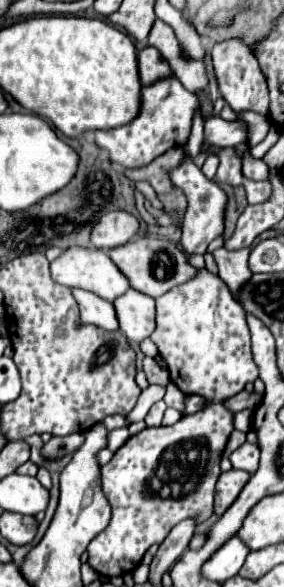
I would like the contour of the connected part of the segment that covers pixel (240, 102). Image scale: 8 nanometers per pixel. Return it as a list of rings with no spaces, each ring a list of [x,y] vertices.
[[[228,40],[222,44],[216,44],[210,52],[212,56],[212,66],[214,66],[214,78],[218,82],[218,90],[224,98],[224,102],[236,112],[260,112],[260,114],[268,114],[268,88],[264,82],[264,76],[260,74],[260,66],[250,50],[250,46],[246,46],[240,40]]]

